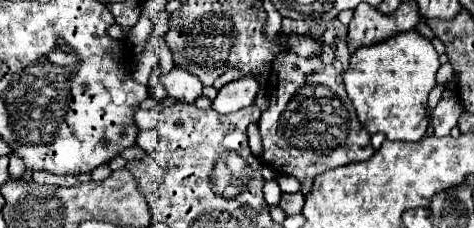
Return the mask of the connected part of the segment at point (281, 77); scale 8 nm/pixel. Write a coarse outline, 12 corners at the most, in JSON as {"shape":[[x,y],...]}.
{"shape":[[335,29],[313,61],[277,57],[257,123],[265,165],[297,177],[375,151],[343,85]]}

